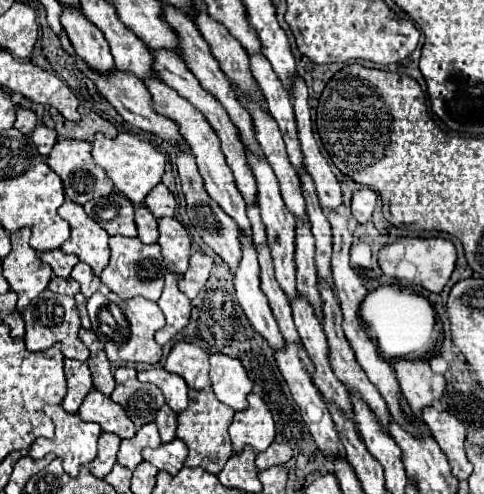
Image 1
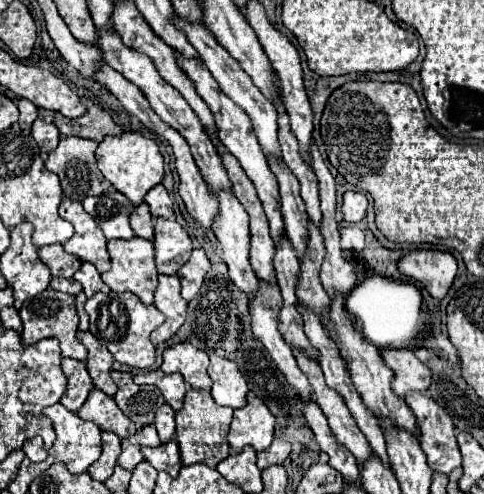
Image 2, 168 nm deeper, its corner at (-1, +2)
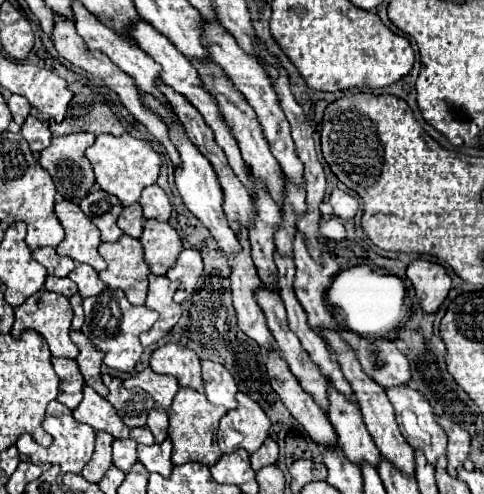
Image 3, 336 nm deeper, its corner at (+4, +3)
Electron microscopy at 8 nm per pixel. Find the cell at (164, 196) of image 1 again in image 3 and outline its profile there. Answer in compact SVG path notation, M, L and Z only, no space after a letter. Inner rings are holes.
M158 184L144 188L142 198L140 198L140 206L144 210L144 218L156 218L160 222L166 222L170 218L172 208L170 208L168 196Z

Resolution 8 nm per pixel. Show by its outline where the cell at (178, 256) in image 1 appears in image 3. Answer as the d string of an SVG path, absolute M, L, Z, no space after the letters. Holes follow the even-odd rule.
M146 220L140 242L144 246L144 260L152 274L166 274L182 252L178 232L168 222L160 220Z

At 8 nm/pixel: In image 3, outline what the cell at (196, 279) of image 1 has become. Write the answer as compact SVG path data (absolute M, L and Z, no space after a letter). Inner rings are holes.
M194 248L182 250L182 254L178 256L178 262L166 274L170 280L180 280L180 288L174 294L176 302L182 302L188 294L192 294L200 274L202 274L200 252L194 250Z

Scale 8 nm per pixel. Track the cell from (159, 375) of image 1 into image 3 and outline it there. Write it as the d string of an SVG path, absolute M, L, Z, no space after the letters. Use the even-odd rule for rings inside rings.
M144 368L142 372L138 372L132 378L124 380L124 388L142 388L148 394L152 394L152 398L162 408L170 408L180 384L176 382L176 378L156 374L152 368Z

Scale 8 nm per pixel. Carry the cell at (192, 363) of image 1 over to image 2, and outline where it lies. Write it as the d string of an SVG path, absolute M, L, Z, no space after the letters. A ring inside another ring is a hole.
M177 343L163 351L161 371L181 373L185 383L193 389L209 389L211 379L207 375L209 357L205 351L193 347L191 343Z

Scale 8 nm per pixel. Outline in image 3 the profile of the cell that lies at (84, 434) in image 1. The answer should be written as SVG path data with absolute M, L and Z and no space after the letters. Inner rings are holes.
M52 400L46 408L46 416L44 416L44 422L42 422L44 430L48 434L52 434L54 442L44 448L40 444L36 444L28 434L22 434L16 442L16 448L20 452L20 458L24 462L32 462L32 464L60 464L60 476L64 476L66 472L74 472L74 474L80 474L82 468L90 462L92 454L94 454L94 430L88 426L88 424L80 424L74 420L72 416L72 410L66 408L64 404Z

